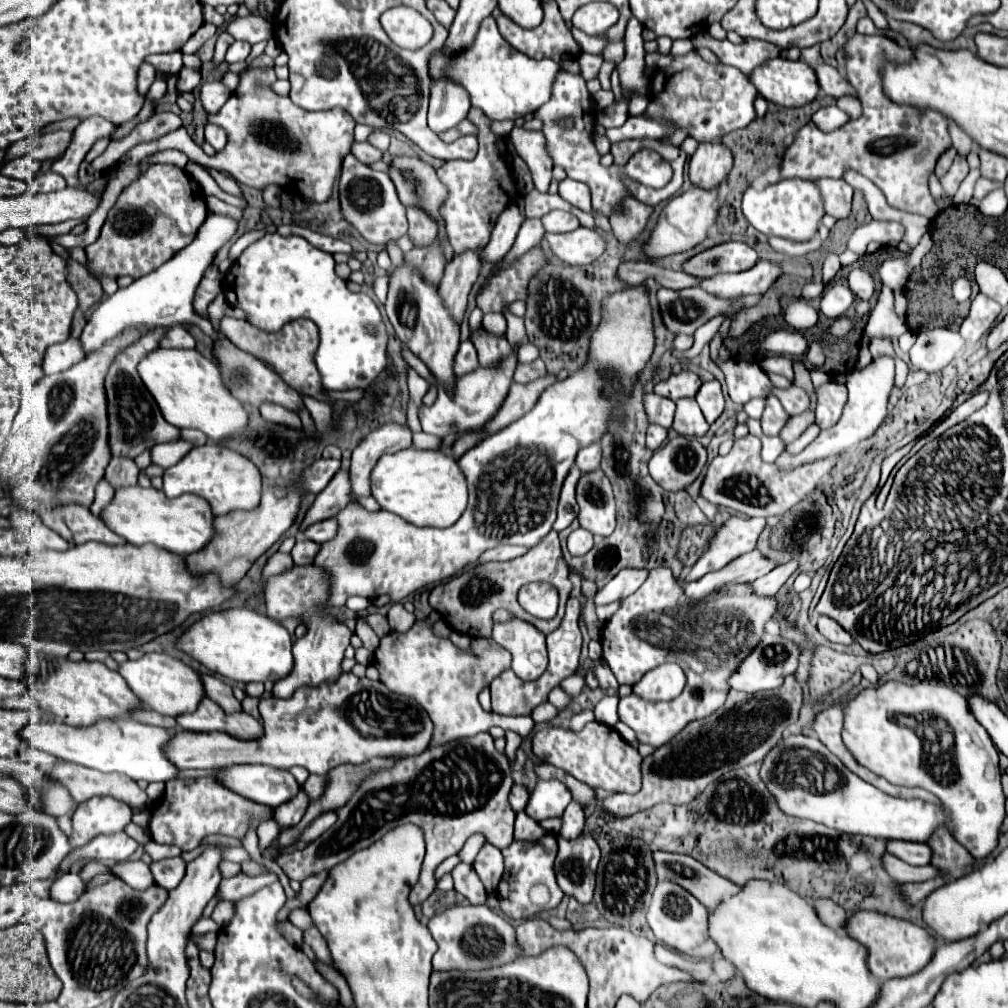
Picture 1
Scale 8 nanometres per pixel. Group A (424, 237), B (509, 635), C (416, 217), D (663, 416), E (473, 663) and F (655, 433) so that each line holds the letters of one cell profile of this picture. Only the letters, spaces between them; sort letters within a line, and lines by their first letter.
A C
B
D
E
F

